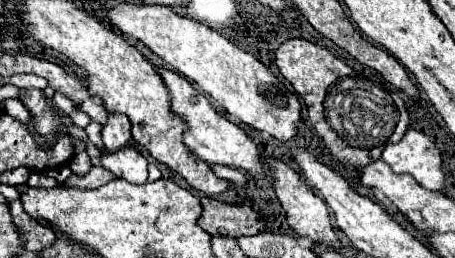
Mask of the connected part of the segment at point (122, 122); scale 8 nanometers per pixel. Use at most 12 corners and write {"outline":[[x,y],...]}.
{"outline":[[109,113],[101,127],[107,151],[131,141],[127,115]]}

